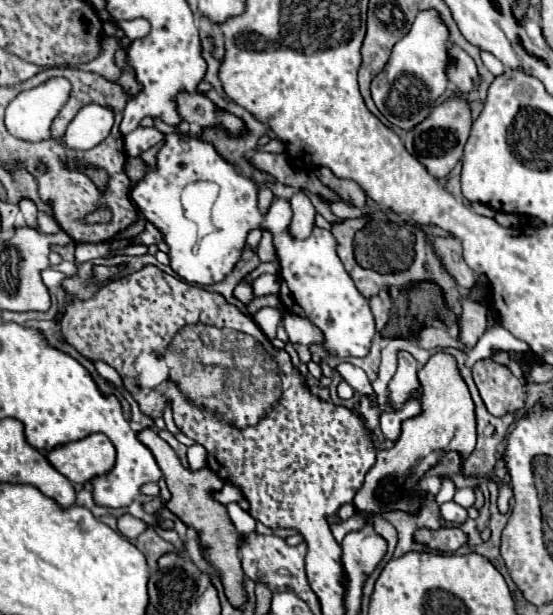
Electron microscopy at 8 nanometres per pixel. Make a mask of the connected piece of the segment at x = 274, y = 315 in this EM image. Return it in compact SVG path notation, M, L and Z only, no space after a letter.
M261 308L261 310L253 316L253 320L255 320L255 324L261 328L261 332L263 332L269 340L273 340L273 338L275 338L275 332L277 332L277 326L281 324L283 316L285 316L285 314L283 314L279 308Z

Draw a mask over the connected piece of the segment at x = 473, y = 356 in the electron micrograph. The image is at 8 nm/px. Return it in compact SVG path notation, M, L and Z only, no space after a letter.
M499 324L489 326L487 332L481 336L481 340L475 344L475 348L465 352L467 354L465 366L471 368L479 358L489 358L495 352L519 352L519 354L523 354L523 352L527 352L527 344L517 340L517 338L513 338Z

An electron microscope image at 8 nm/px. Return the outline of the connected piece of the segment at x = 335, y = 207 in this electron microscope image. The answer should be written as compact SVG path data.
M337 202L337 204L331 204L331 212L337 216L337 218L353 218L353 216L361 216L361 208L355 208L353 204L349 202Z

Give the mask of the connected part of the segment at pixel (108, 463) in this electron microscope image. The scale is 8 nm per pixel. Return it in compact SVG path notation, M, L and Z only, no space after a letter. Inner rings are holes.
M93 434L45 452L45 458L69 482L83 484L113 468L115 448L105 434Z

